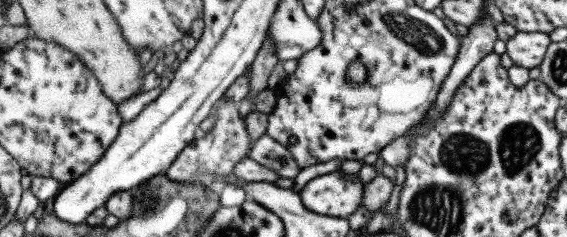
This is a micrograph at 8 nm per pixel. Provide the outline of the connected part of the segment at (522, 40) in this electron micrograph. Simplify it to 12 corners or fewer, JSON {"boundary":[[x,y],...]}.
{"boundary":[[517,32],[505,41],[514,66],[530,70],[543,62],[548,34]]}

